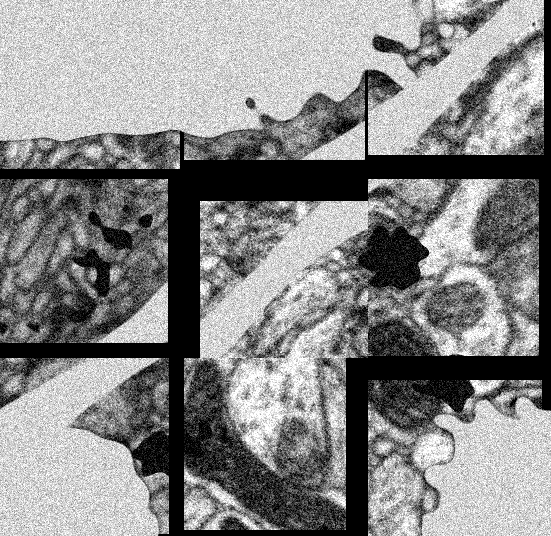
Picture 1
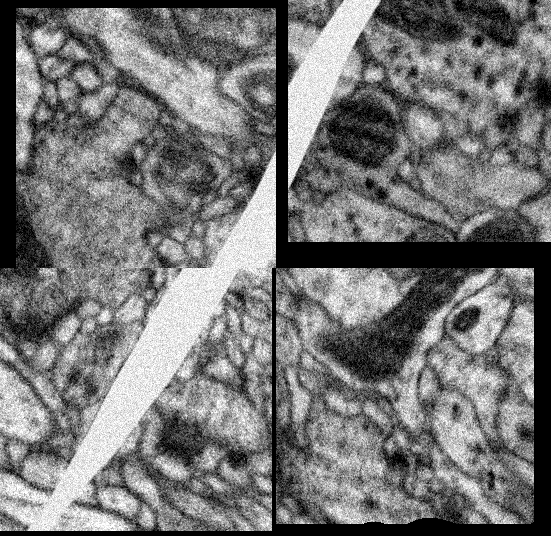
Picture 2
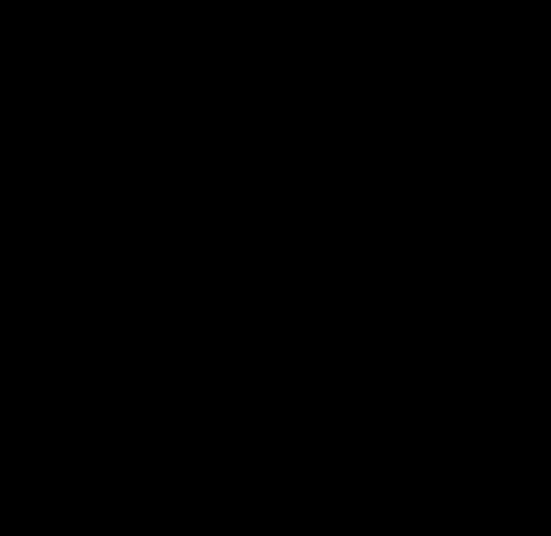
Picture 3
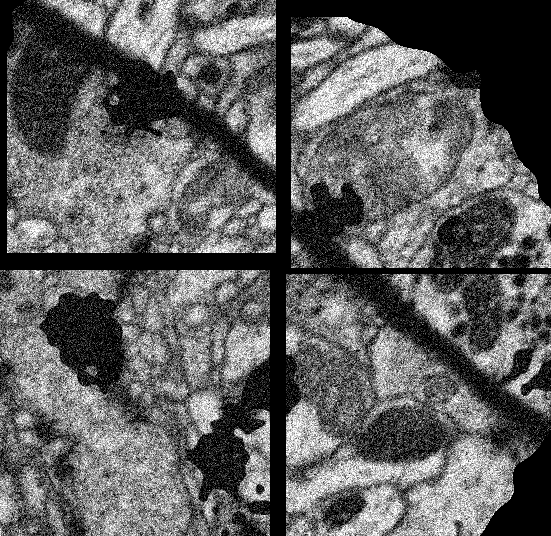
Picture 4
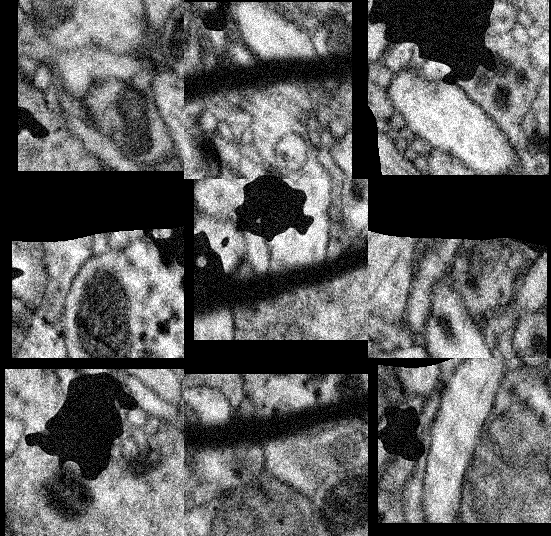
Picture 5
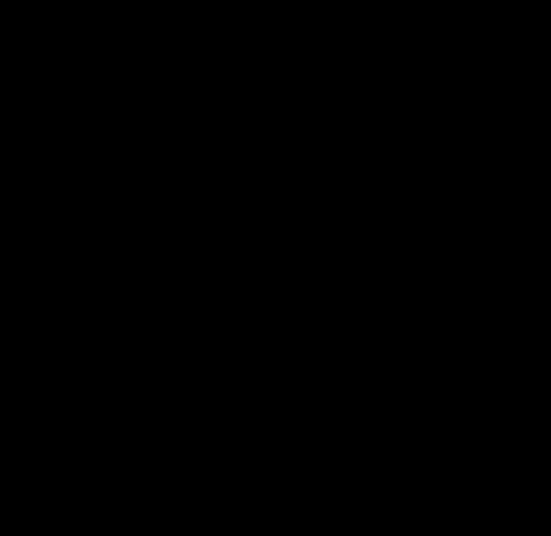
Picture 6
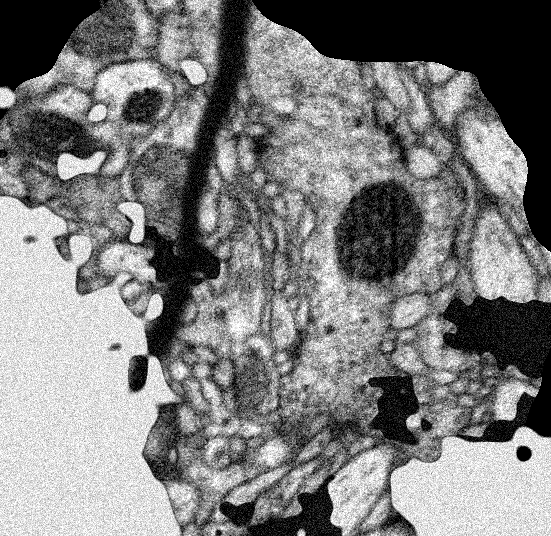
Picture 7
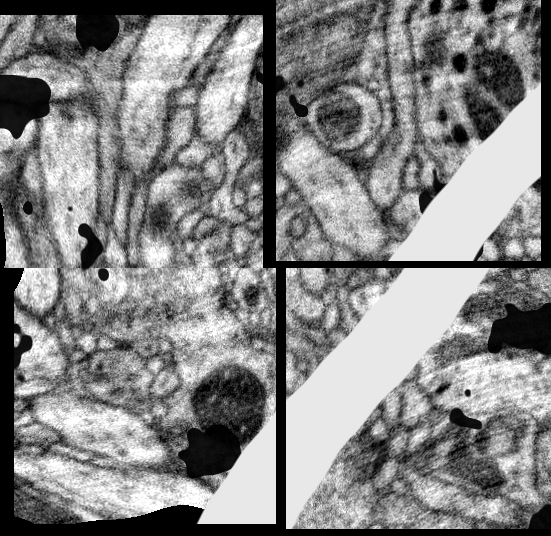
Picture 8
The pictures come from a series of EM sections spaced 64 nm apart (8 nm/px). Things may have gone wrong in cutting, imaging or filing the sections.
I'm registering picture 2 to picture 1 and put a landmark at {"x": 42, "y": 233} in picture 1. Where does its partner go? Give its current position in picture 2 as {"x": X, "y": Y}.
{"x": 223, "y": 491}

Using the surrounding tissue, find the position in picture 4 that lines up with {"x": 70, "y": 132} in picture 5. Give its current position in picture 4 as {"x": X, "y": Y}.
{"x": 185, "y": 503}

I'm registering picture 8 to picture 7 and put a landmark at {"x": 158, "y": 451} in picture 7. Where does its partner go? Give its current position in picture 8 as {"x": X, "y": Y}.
{"x": 249, "y": 139}

